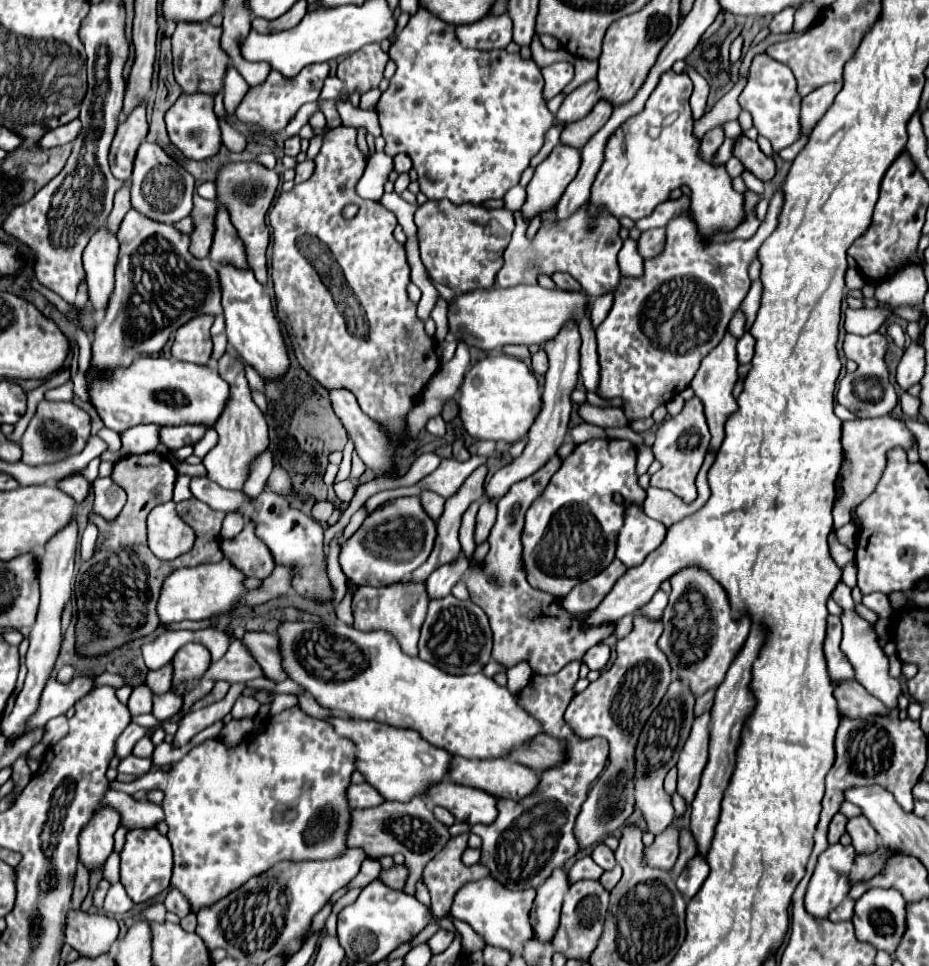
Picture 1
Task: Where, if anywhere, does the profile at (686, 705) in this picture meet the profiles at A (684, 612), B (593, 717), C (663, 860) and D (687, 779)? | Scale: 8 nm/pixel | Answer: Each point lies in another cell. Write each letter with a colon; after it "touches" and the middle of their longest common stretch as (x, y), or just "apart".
A: touches (685, 685)
B: touches (638, 739)
C: touches (663, 830)
D: touches (684, 741)

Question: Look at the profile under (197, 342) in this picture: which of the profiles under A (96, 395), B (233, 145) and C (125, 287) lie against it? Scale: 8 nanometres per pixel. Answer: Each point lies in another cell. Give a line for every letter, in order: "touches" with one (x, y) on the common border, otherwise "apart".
A: touches (191, 362)
B: apart
C: touches (190, 321)

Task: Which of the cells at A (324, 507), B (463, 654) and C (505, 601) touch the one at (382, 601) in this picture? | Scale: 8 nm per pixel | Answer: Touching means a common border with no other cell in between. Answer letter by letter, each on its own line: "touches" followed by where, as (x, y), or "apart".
A: apart
B: touches (421, 626)
C: apart

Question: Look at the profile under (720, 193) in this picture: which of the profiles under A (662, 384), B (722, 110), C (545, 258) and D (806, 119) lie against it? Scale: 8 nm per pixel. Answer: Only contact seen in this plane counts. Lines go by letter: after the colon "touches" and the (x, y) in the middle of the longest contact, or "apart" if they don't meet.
A: touches (696, 225)
B: touches (692, 132)
C: touches (602, 207)
D: apart

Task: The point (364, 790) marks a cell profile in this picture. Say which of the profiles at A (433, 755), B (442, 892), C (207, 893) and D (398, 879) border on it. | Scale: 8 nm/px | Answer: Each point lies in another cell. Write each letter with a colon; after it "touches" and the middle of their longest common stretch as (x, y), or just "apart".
A: touches (376, 790)
B: apart
C: touches (346, 796)
D: apart

